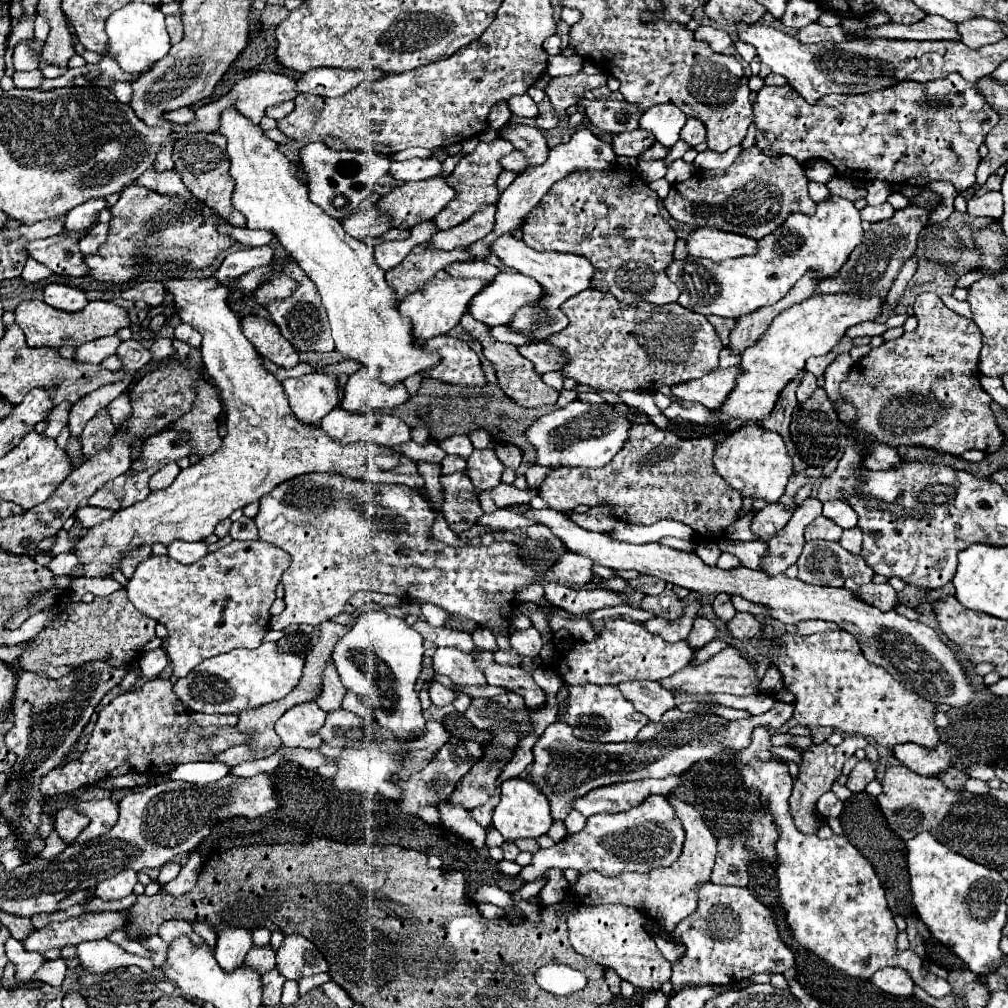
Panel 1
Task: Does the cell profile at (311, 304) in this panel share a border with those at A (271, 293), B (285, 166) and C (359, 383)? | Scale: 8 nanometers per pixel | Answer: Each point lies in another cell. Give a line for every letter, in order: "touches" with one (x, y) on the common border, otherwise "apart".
A: touches (273, 280)
B: touches (318, 295)
C: apart

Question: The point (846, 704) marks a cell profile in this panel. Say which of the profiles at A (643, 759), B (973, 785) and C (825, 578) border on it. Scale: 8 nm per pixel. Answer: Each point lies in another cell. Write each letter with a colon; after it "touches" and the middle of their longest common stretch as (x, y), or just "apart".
A: touches (793, 711)
B: apart
C: apart

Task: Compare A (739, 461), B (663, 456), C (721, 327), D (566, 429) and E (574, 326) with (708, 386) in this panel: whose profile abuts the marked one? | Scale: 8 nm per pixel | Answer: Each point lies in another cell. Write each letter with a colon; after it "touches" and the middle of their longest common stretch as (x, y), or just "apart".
A: apart
B: apart
C: apart
D: apart
E: touches (695, 378)

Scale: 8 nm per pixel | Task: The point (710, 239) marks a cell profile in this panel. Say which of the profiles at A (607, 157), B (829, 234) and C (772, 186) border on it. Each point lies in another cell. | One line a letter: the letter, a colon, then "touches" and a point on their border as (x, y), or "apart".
A: apart
B: touches (728, 258)
C: touches (726, 231)

